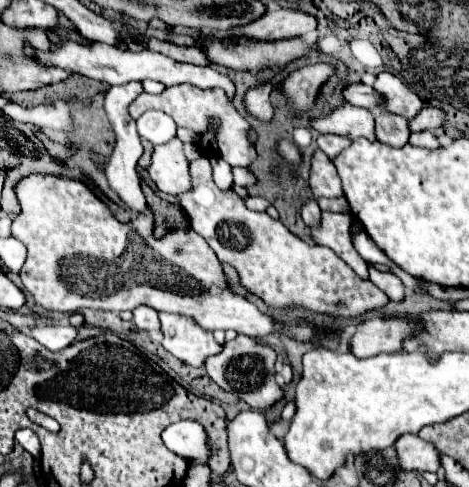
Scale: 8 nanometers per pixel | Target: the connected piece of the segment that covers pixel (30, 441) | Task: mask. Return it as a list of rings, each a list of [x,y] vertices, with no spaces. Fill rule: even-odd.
[[[20,428],[20,430],[16,432],[16,442],[18,442],[24,450],[28,450],[34,458],[40,458],[42,448],[40,448],[40,440],[38,440],[38,436],[36,436],[34,430],[30,430],[30,428]]]

